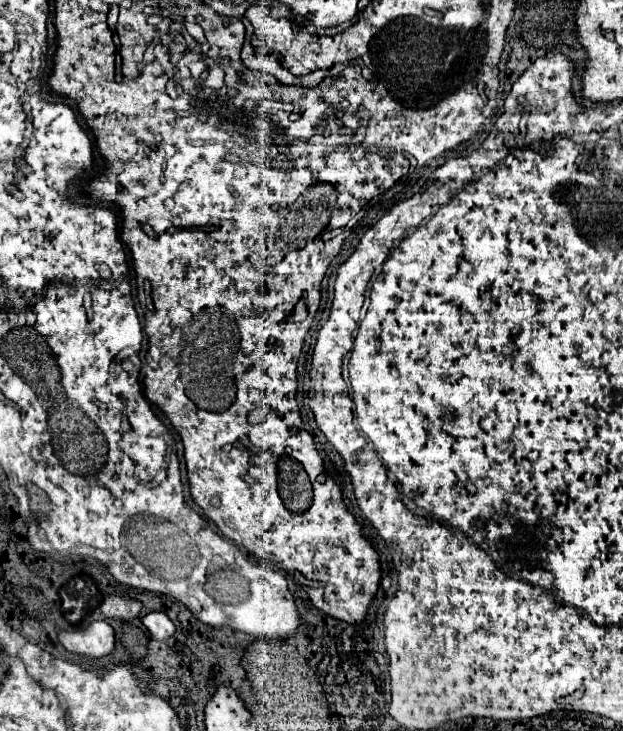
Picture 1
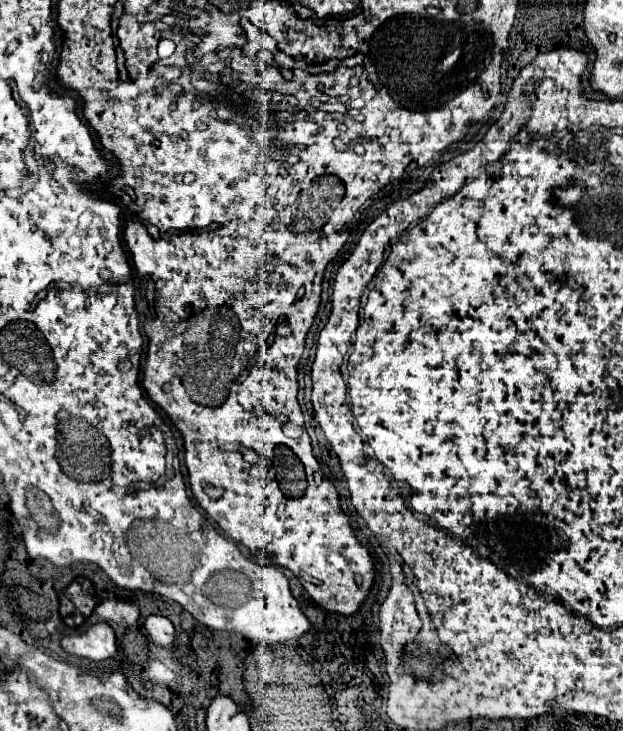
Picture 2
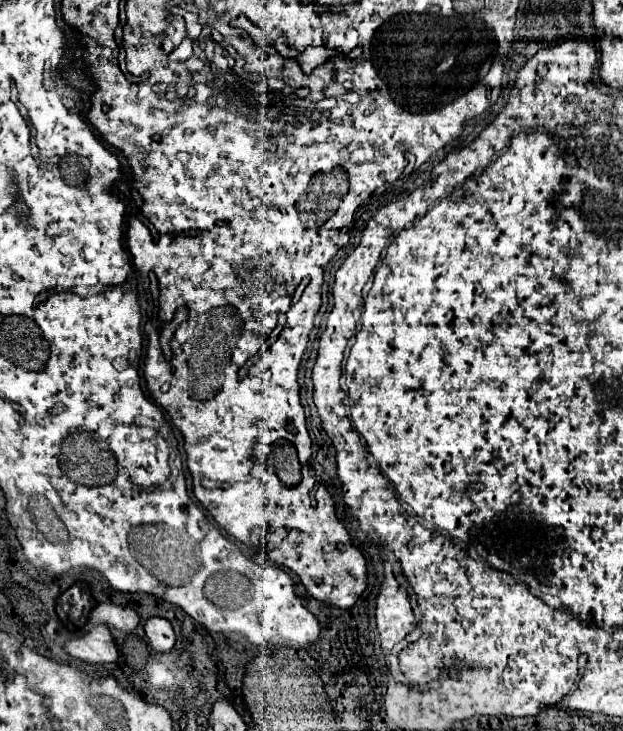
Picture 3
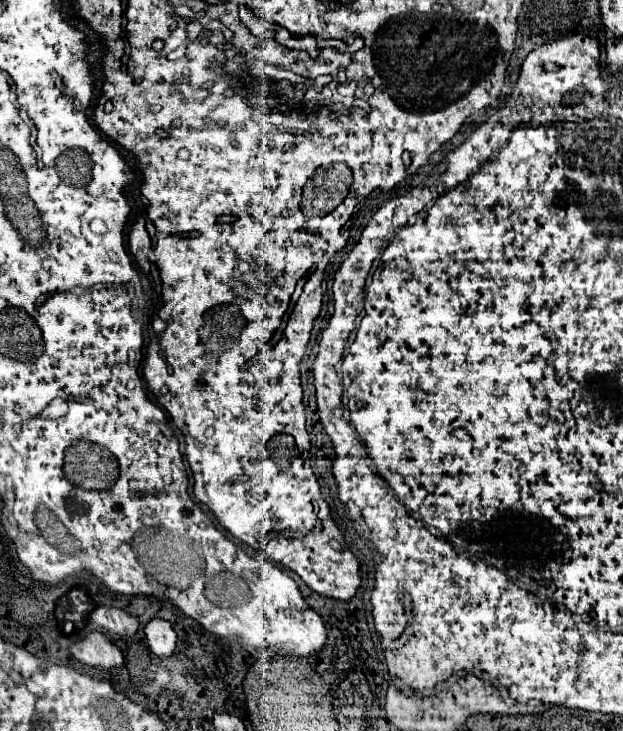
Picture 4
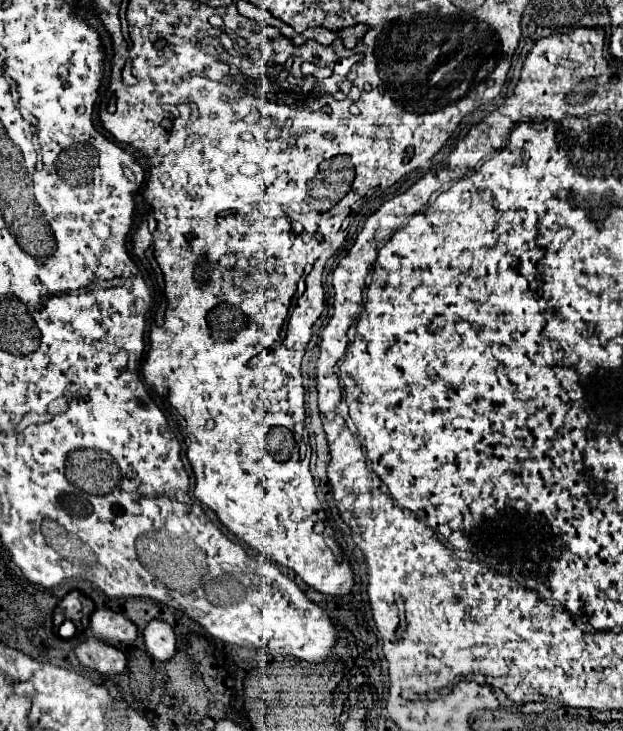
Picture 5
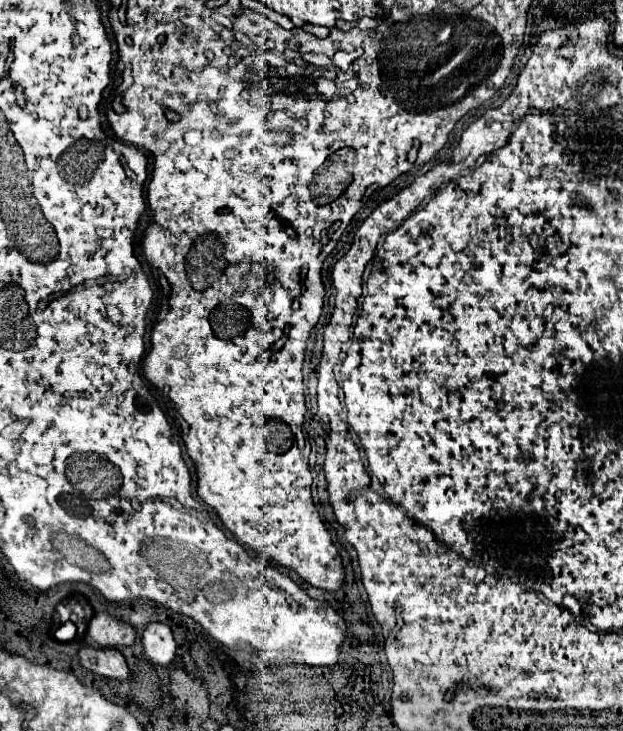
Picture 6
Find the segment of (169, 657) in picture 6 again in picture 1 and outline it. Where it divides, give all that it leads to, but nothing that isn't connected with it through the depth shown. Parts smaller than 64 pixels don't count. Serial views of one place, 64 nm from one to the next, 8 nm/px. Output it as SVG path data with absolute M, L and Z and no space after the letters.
M150 612L150 614L146 614L144 618L142 618L142 622L144 622L144 626L150 630L150 634L156 638L156 640L160 640L160 642L164 642L164 640L168 640L172 634L174 634L174 624L172 624L172 620L164 614L164 612Z

